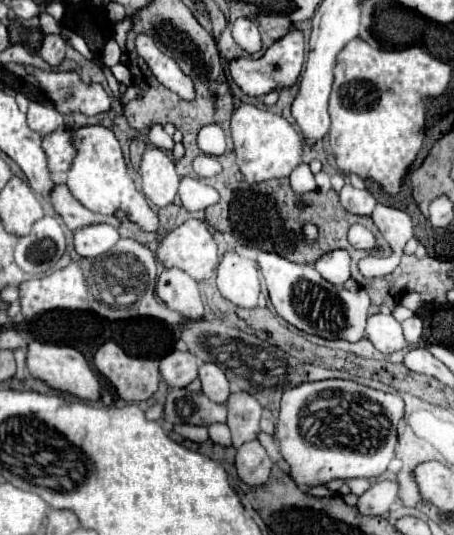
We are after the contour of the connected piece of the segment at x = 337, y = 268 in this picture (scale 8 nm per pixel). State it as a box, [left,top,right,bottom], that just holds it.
[315,249,351,285]

